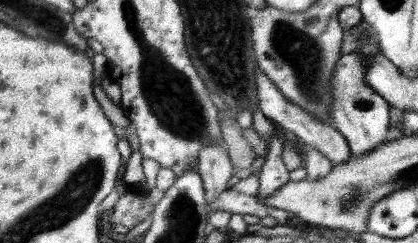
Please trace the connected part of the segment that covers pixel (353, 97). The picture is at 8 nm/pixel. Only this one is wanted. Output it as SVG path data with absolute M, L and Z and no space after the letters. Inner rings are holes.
M362 53L343 54L334 65L331 80L333 103L329 110L332 126L336 127L344 138L350 153L354 157L366 155L386 140L390 126L387 100L364 81L367 73L367 62Z

